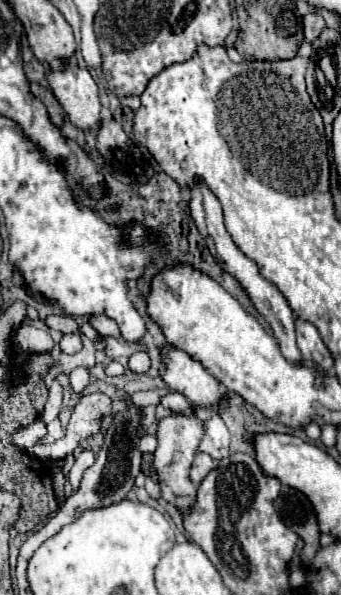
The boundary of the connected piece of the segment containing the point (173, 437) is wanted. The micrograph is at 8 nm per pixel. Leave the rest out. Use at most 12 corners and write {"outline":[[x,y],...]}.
{"outline":[[196,415],[158,421],[154,467],[162,499],[186,515],[198,487],[190,465],[204,427]]}

